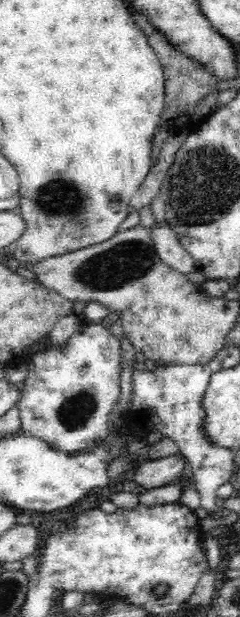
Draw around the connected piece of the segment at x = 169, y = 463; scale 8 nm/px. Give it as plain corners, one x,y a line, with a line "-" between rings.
181,453
170,454
169,457
143,463
133,477
139,488
153,489
173,484
177,476
181,475
186,459

